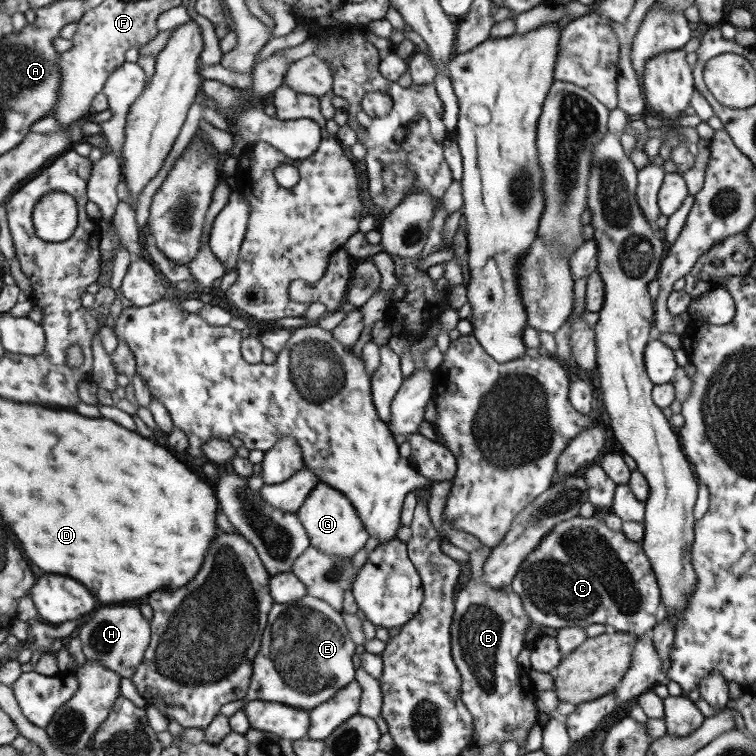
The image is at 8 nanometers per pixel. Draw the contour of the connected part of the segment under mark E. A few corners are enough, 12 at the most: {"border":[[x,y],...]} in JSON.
{"border":[[274,602],[243,700],[311,710],[354,680],[344,617]]}

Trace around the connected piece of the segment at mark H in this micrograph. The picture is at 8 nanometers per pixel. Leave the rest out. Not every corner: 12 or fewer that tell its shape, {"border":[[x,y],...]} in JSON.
{"border":[[107,604],[78,632],[84,658],[133,675],[150,641],[138,607]]}

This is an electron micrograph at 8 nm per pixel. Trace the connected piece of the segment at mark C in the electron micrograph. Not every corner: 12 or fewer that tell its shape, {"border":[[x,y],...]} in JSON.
{"border":[[553,525],[509,585],[537,628],[653,628],[642,546]]}

